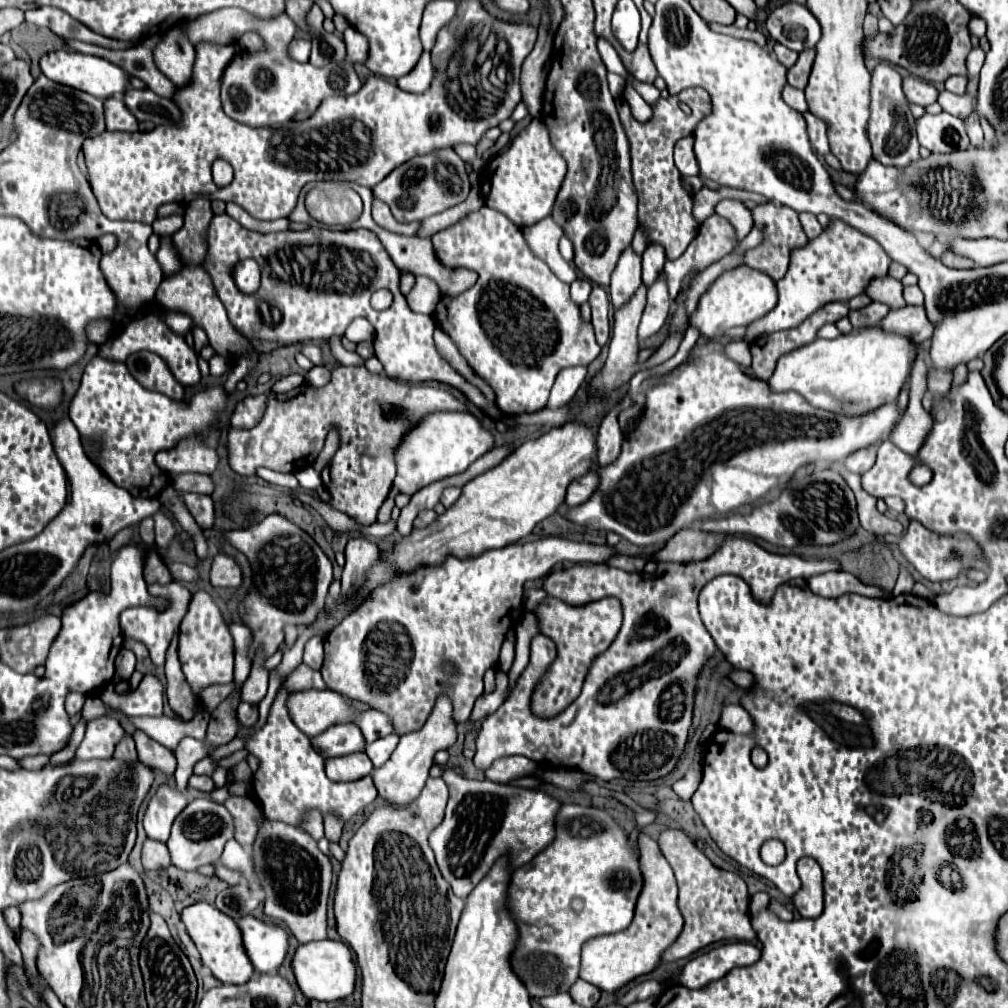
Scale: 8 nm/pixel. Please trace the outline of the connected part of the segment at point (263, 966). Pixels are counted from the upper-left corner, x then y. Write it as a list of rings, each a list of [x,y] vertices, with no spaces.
[[[244,916],[238,926],[252,966],[258,972],[276,972],[288,956],[288,930],[254,916]]]

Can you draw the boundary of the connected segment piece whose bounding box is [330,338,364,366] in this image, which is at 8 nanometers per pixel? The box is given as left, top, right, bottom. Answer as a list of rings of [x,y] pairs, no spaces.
[[[330,338],[330,348],[332,348],[336,360],[338,360],[342,366],[364,366],[364,358],[358,356],[356,352],[344,350],[344,346],[340,344],[340,338]]]

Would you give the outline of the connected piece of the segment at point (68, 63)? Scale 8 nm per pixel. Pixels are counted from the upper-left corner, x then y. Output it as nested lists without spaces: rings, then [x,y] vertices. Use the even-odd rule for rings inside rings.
[[[56,50],[56,52],[48,52],[46,56],[42,56],[40,60],[40,68],[42,72],[58,82],[58,84],[66,84],[72,86],[76,90],[84,90],[96,98],[110,98],[110,96],[122,96],[130,84],[130,76],[128,72],[124,72],[120,66],[98,58],[98,56],[90,56],[90,54],[80,54],[80,52],[68,52],[68,50]]]

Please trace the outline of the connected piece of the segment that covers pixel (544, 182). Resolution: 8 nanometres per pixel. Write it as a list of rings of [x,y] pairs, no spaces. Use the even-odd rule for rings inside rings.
[[[532,122],[504,148],[504,154],[498,154],[487,163],[481,174],[481,193],[486,206],[500,210],[516,226],[524,228],[552,214],[564,176],[566,160],[554,150],[548,128],[542,122]]]

